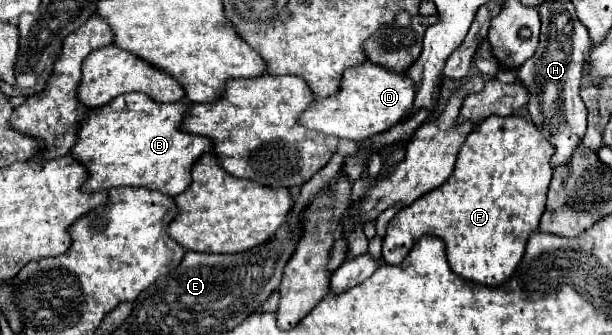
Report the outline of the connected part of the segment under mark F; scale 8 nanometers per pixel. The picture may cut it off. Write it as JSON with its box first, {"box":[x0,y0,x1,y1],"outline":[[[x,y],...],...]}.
{"box":[382,116,554,286],"outline":[[[488,116],[468,134],[452,176],[390,220],[382,244],[384,262],[400,264],[420,236],[434,234],[446,242],[452,272],[482,286],[504,284],[522,260],[530,234],[538,230],[554,152],[534,122],[520,116]]]}

